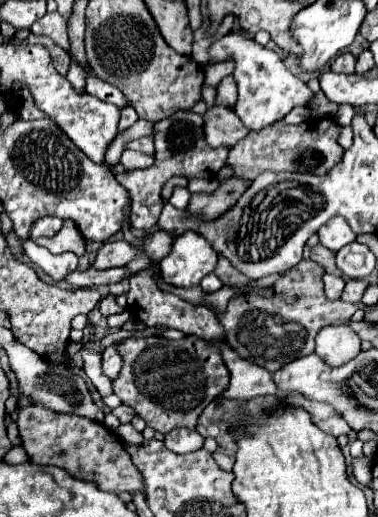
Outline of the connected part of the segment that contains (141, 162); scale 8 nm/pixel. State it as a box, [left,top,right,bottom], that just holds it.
[121,151,153,169]

